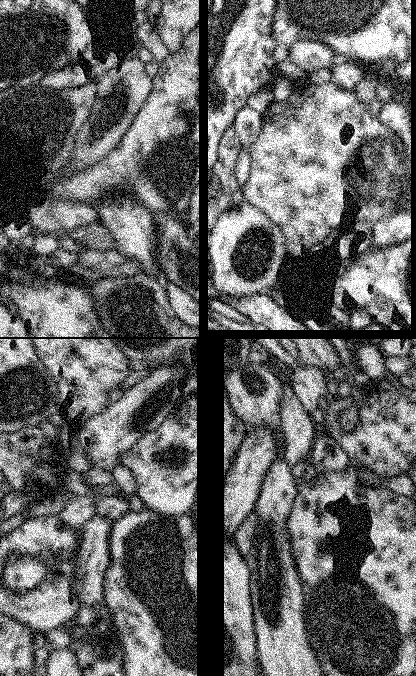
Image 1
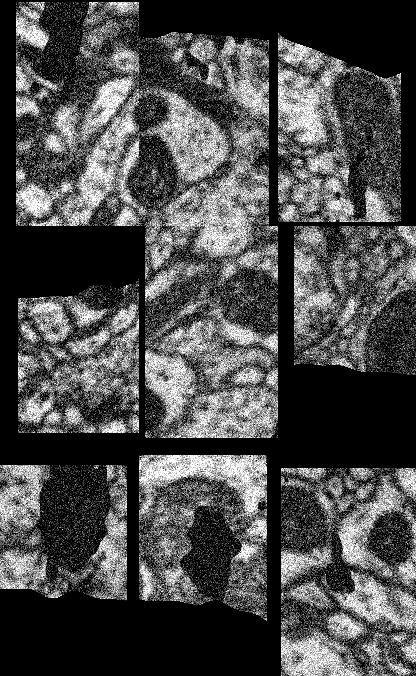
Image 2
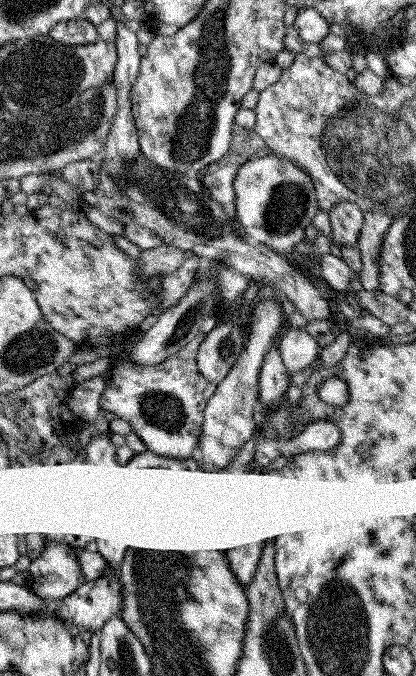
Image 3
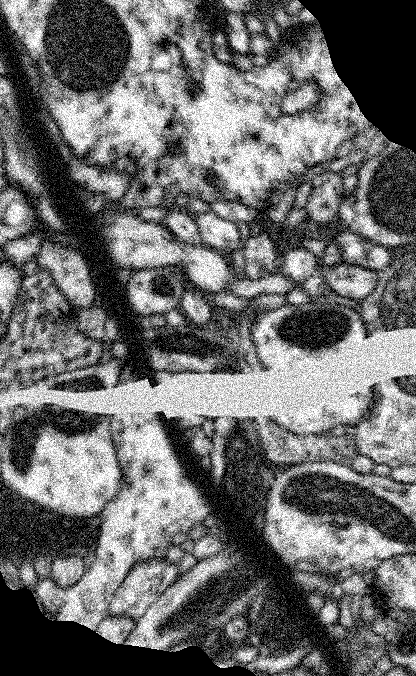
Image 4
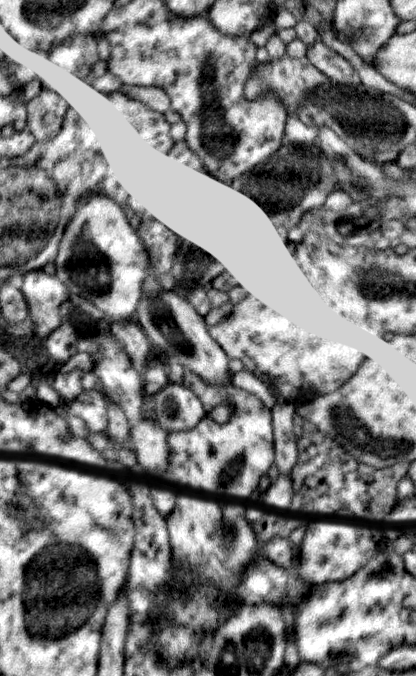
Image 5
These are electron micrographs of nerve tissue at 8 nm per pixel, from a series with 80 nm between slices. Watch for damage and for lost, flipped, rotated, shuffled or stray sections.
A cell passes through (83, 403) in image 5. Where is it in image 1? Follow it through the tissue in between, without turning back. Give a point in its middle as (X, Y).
(309, 385)

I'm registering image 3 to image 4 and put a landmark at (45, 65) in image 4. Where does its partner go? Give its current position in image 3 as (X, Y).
(307, 650)

